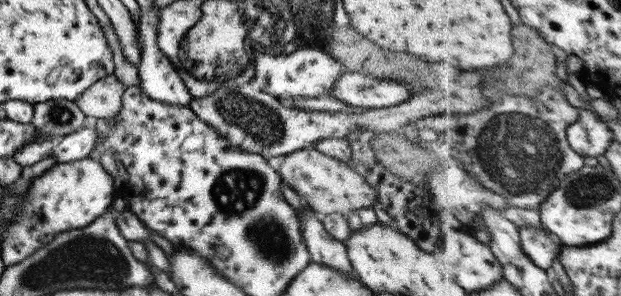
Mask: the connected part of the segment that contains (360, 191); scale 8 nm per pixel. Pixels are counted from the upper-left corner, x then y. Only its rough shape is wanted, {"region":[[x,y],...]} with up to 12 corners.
{"region":[[303,148],[274,167],[313,212],[373,207],[347,164]]}

